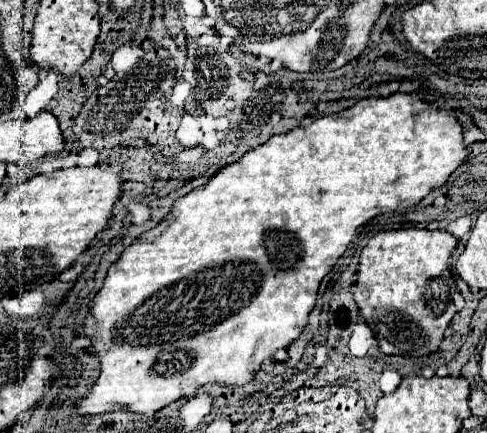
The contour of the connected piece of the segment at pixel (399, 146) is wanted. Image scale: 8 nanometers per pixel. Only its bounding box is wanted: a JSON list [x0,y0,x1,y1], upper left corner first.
[76,92,468,414]

